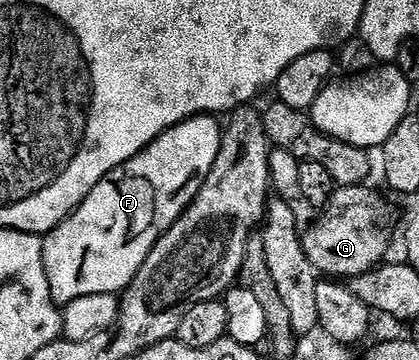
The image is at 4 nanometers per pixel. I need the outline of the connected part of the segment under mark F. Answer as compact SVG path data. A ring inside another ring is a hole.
M198 114L196 118L188 118L163 132L148 148L99 180L76 210L44 235L43 268L47 272L54 302L64 304L79 296L96 294L120 295L127 289L131 280L135 280L139 268L143 268L143 260L147 260L151 248L169 231L171 224L179 220L207 180L221 147L223 126L217 122L220 121L216 117Z

